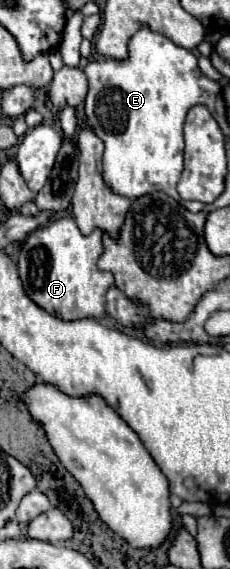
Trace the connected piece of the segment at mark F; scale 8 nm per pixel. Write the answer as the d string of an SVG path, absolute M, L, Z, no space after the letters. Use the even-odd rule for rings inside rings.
M71 216L55 218L45 226L39 226L23 242L17 262L23 290L39 308L61 320L105 318L105 294L113 286L113 276L97 268L101 254L101 232L81 236L81 230Z

